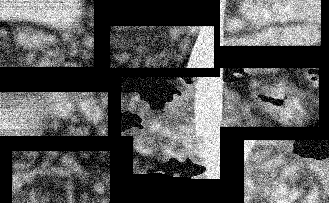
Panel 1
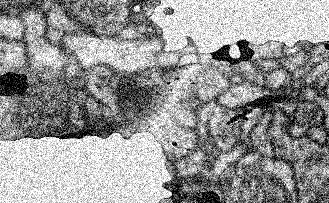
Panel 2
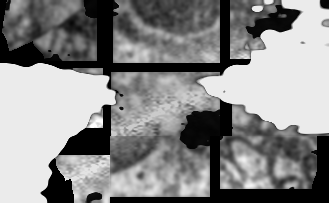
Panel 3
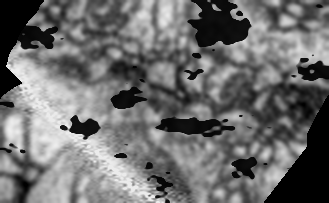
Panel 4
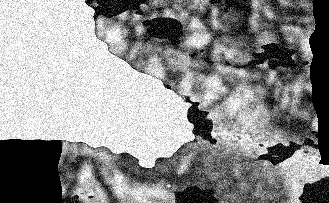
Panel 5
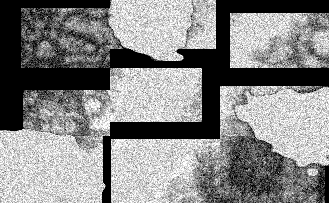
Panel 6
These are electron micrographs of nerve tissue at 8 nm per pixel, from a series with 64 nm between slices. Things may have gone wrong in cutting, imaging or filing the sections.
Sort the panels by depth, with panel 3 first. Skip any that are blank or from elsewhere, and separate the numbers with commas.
3, 5, 4, 6, 1, 2

